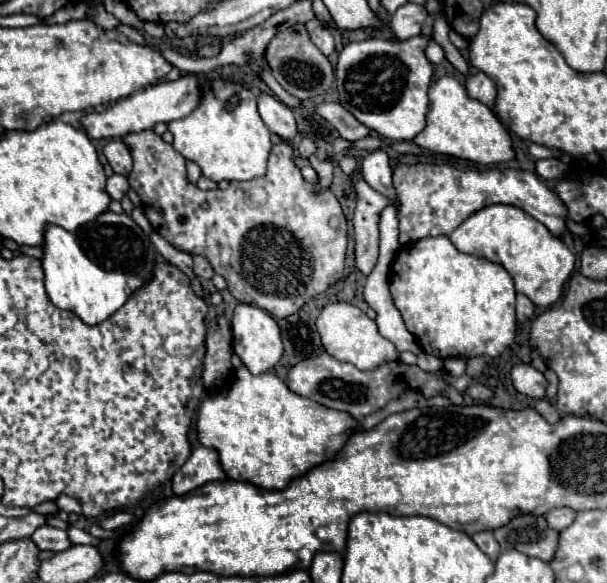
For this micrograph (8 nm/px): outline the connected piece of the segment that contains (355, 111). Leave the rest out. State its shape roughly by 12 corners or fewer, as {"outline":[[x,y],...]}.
{"outline":[[431,38],[349,42],[339,102],[389,140],[425,128]]}

